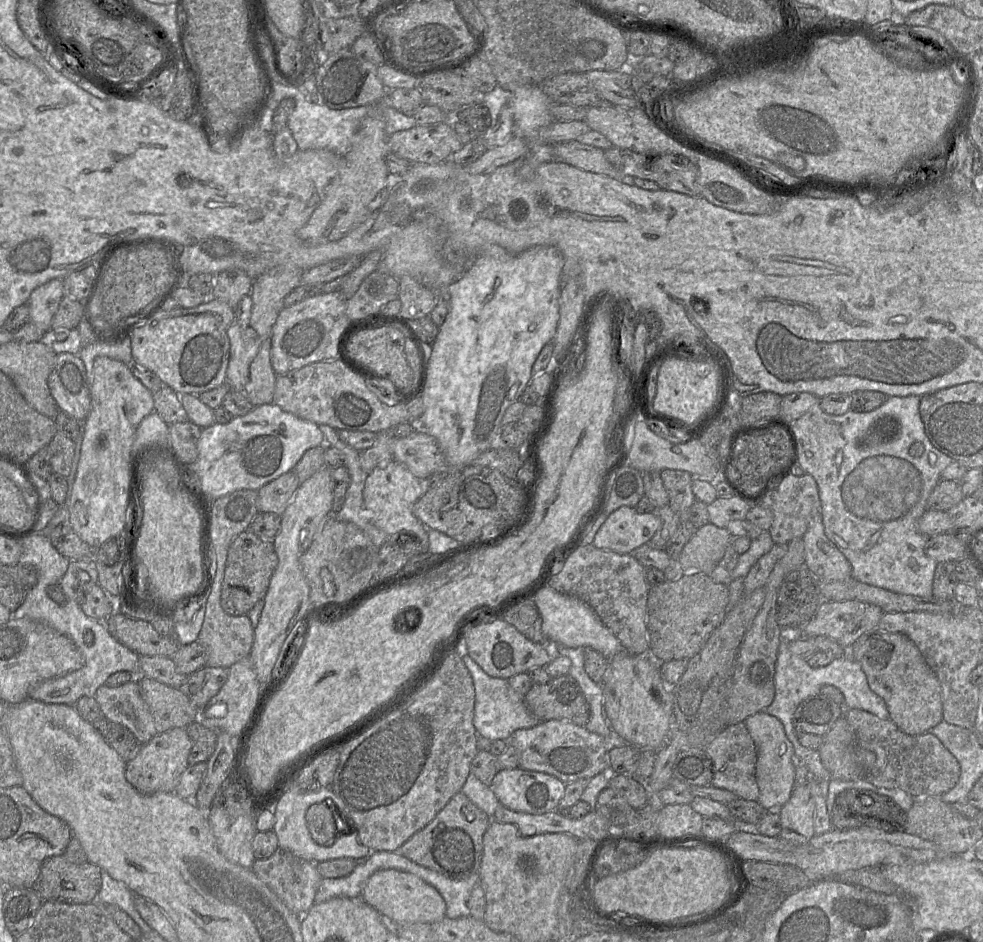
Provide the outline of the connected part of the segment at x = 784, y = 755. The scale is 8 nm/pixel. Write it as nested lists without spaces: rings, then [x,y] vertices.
[[[758,712],[744,721],[757,750],[756,780],[759,787],[758,802],[771,813],[779,813],[790,799],[796,787],[796,757],[794,748],[785,734],[781,721],[765,713]]]

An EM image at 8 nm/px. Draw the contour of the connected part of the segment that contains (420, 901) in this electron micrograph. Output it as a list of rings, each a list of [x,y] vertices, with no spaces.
[[[383,869],[367,880],[360,896],[383,917],[396,924],[433,923],[446,917],[446,904],[441,894],[430,884],[409,872]]]

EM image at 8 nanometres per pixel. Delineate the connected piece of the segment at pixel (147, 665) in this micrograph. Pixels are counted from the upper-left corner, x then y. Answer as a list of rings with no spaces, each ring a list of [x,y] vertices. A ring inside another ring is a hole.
[[[139,656],[139,673],[172,687],[180,687],[189,676],[178,672],[168,656]]]

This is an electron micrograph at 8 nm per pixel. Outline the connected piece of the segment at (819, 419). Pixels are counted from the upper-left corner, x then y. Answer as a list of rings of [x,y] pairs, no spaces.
[[[890,396],[878,408],[869,412],[849,410],[842,415],[832,415],[824,412],[819,402],[811,406],[801,417],[792,423],[796,436],[799,466],[811,475],[818,486],[821,501],[821,515],[824,531],[828,539],[844,554],[852,567],[852,578],[875,587],[891,592],[919,596],[933,597],[933,579],[937,563],[925,552],[925,546],[931,537],[918,531],[918,520],[927,511],[927,501],[932,491],[941,480],[942,471],[953,461],[952,458],[936,449],[925,434],[924,425],[919,413],[919,404],[922,396]]]

